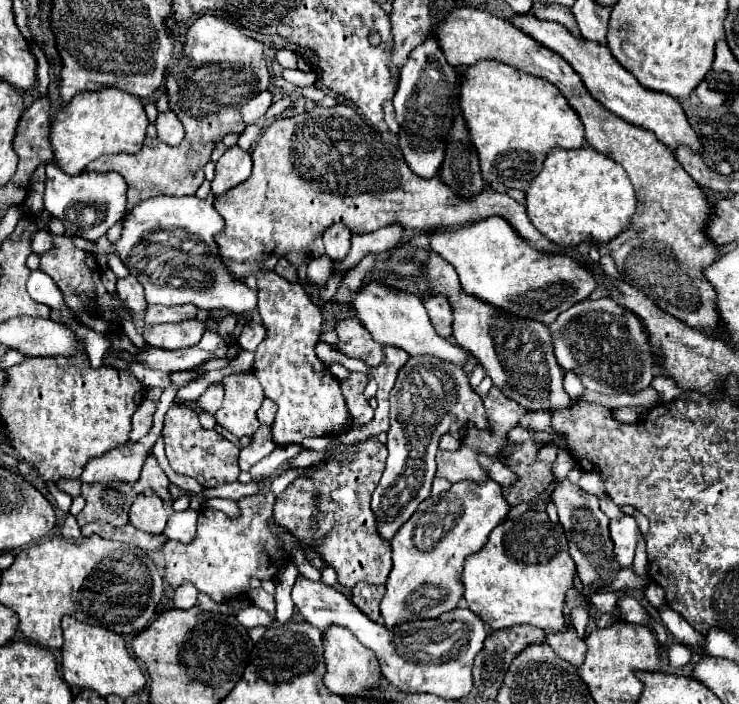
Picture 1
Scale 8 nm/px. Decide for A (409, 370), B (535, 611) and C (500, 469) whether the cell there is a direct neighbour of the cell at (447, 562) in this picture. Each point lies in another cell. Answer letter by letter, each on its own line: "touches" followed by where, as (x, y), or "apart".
A: touches (409, 517)
B: touches (472, 554)
C: touches (496, 482)

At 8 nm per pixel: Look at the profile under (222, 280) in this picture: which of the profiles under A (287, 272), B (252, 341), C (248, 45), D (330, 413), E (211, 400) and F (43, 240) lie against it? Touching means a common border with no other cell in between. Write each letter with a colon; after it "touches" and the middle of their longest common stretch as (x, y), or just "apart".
A: apart
B: touches (257, 322)
C: touches (157, 196)
D: touches (258, 309)
E: apart
F: apart

